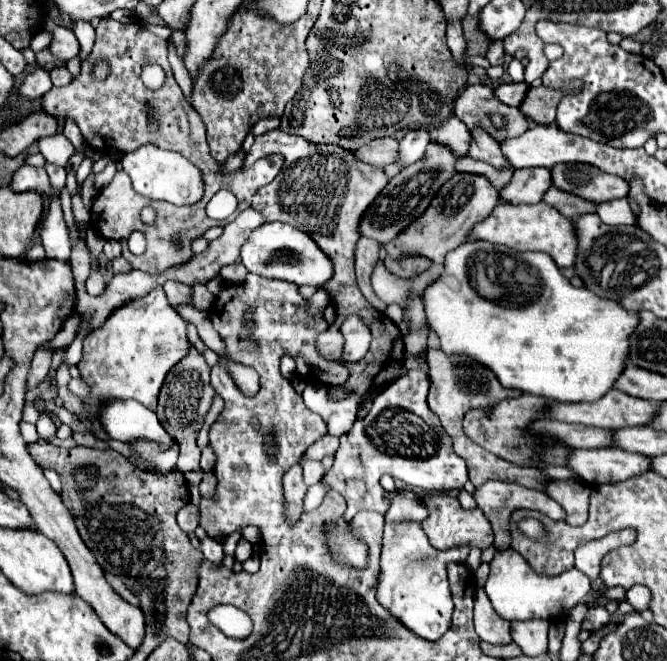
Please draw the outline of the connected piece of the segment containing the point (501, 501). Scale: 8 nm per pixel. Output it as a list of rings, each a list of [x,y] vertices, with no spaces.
[[[489,480],[487,484],[483,484],[481,488],[475,490],[473,494],[477,506],[485,512],[487,520],[491,522],[493,526],[493,534],[495,534],[495,542],[493,546],[497,550],[507,550],[511,546],[511,532],[509,532],[509,520],[511,520],[511,514],[519,508],[523,510],[539,510],[541,514],[549,516],[551,520],[565,520],[565,510],[553,500],[549,498],[545,492],[539,492],[539,490],[529,490],[529,488],[523,488],[519,484],[513,484],[513,482],[499,482],[499,480]]]

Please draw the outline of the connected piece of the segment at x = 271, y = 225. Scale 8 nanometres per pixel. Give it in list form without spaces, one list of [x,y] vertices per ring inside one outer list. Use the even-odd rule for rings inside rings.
[[[267,222],[253,230],[247,244],[241,248],[241,262],[253,274],[287,280],[297,286],[307,284],[321,288],[333,274],[331,260],[323,254],[323,250],[319,250],[319,246],[315,246],[315,240],[283,222]]]

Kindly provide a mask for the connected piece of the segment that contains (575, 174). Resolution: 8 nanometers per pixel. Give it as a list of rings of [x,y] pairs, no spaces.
[[[559,164],[551,170],[551,184],[583,200],[601,204],[629,194],[629,184],[587,164]]]

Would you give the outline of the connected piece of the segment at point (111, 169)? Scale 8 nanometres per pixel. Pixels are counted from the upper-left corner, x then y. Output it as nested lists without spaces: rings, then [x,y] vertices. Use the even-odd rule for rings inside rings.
[[[107,164],[103,172],[95,174],[95,188],[97,188],[97,190],[103,190],[103,188],[113,180],[115,170],[117,170],[117,168],[115,168],[115,164]]]

